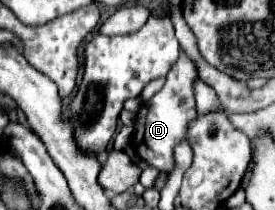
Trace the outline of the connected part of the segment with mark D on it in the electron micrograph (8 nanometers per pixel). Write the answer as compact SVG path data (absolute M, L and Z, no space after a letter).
M180 51L180 57L174 63L174 67L170 69L164 87L150 101L146 101L138 111L134 135L132 135L130 143L142 159L146 159L152 167L156 167L160 171L172 169L172 163L174 163L172 151L184 139L186 125L198 115L196 105L194 105L194 95L192 95L194 79L196 79L196 65L186 57L184 51Z

